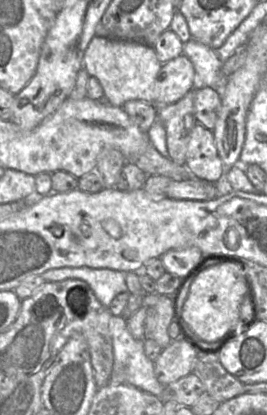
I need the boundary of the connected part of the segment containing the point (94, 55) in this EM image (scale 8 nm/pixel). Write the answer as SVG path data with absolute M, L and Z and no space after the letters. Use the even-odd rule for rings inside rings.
M98 36L91 39L83 57L83 69L87 71L90 77L94 77L99 81L104 91L103 100L115 107L123 107L130 100L154 103L154 85L161 66L162 64L159 62L152 46Z

